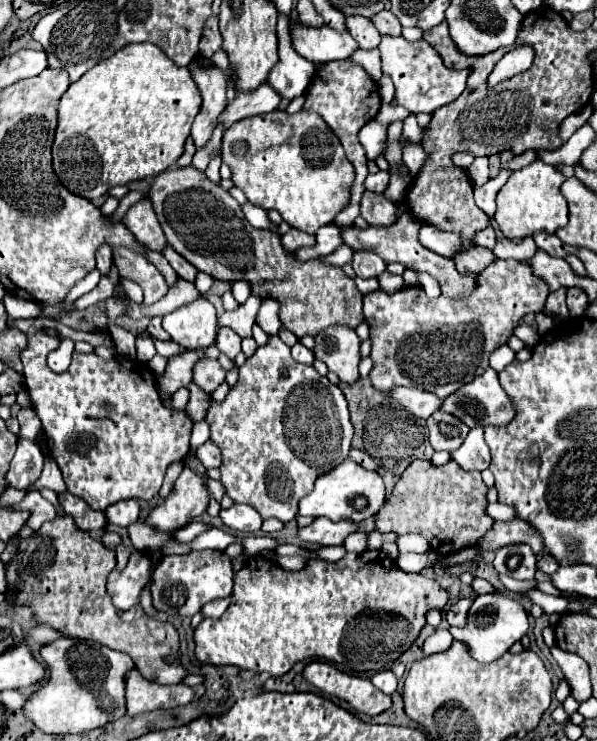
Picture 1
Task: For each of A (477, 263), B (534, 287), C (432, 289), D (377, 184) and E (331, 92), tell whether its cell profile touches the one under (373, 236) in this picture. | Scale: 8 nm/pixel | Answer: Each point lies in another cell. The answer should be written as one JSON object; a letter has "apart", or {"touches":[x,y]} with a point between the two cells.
{"A":{"touches":[461,272]},"B":{"touches":[466,295]},"C":{"touches":[434,278]},"D":"apart","E":{"touches":[346,225]}}

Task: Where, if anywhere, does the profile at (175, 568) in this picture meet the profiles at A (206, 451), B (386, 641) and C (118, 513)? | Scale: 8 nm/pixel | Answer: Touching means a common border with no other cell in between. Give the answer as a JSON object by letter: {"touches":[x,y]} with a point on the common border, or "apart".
{"A":"apart","B":{"touches":[232,585]},"C":"apart"}

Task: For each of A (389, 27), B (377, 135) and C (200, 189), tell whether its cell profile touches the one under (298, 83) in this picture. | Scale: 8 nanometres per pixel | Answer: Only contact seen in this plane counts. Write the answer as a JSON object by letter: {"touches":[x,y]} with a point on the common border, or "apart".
{"A":"apart","B":"apart","C":"apart"}

